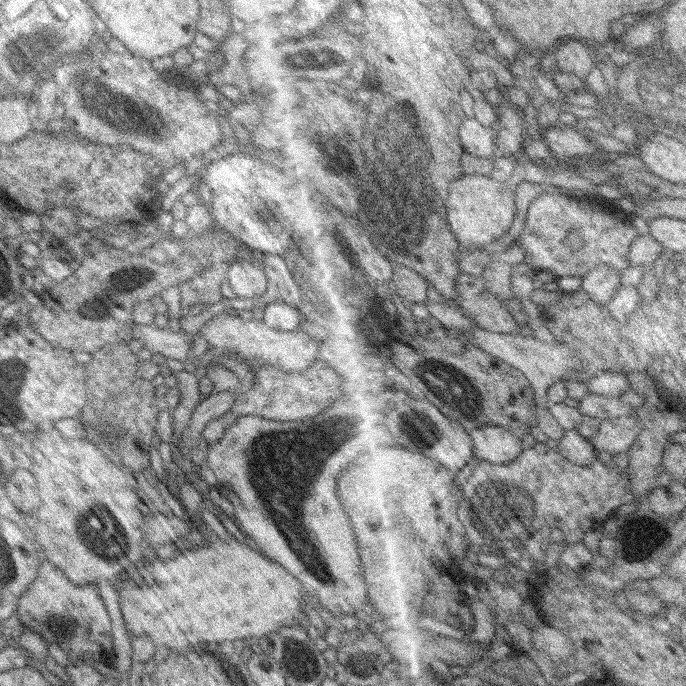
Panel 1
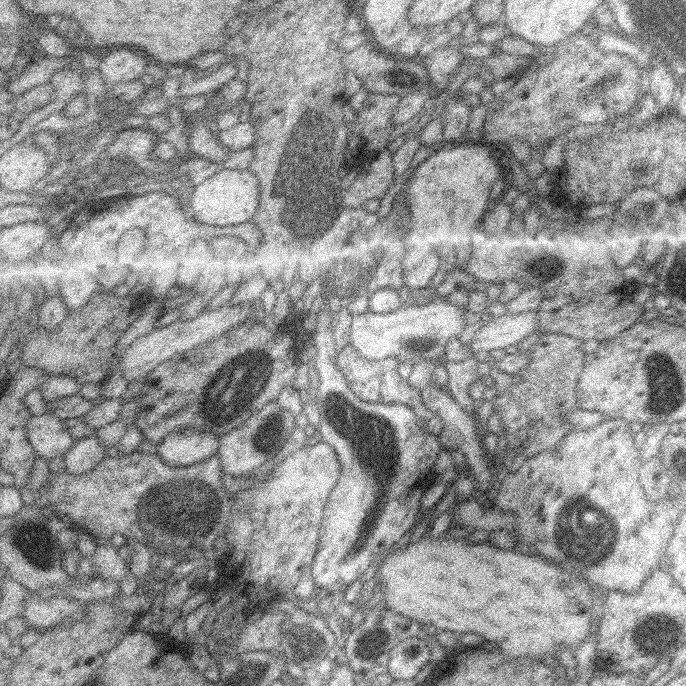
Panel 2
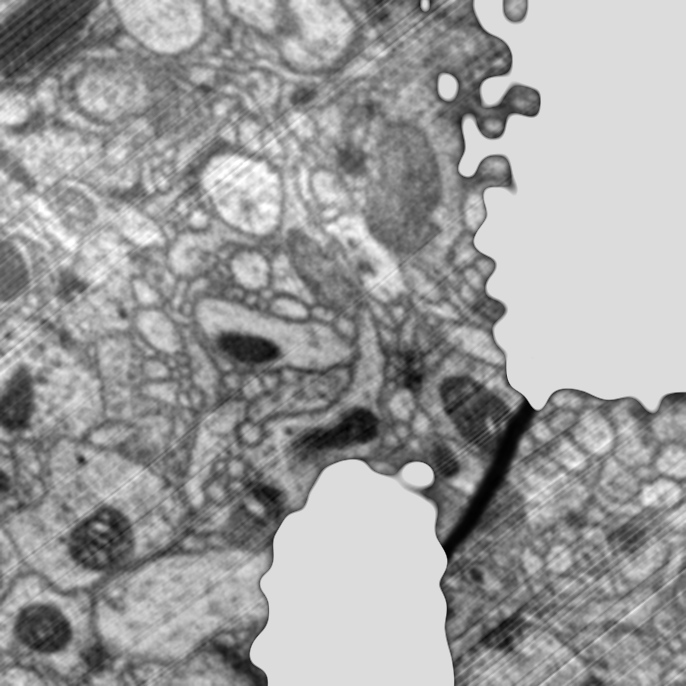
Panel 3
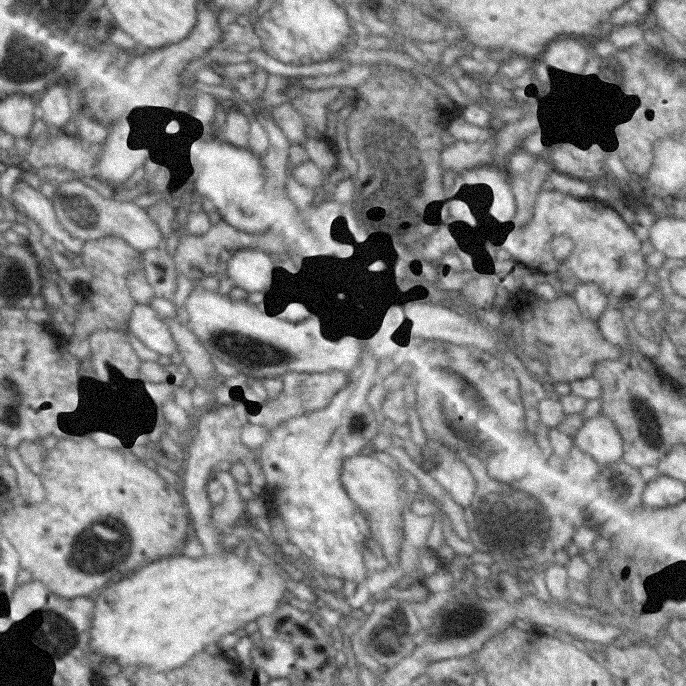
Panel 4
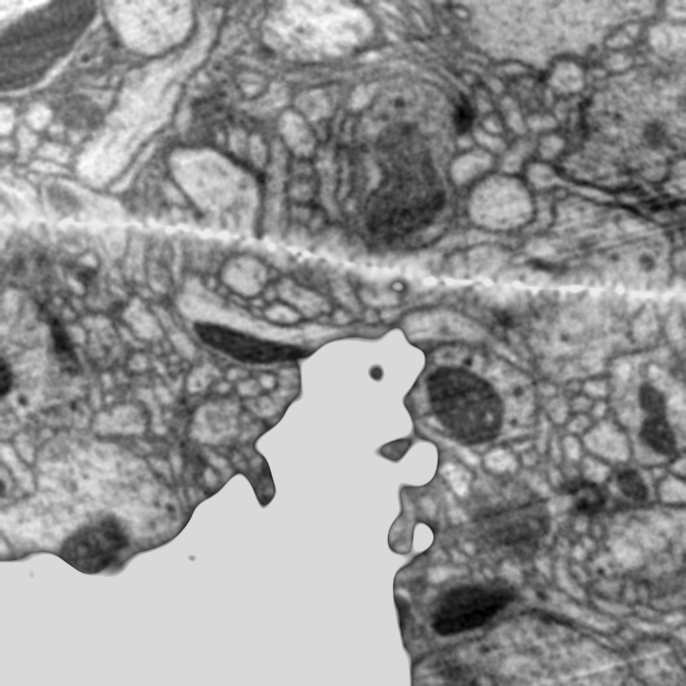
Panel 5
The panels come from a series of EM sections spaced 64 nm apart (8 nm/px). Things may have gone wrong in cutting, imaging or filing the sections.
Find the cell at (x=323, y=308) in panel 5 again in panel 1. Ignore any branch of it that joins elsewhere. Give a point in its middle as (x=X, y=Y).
(x=280, y=289)

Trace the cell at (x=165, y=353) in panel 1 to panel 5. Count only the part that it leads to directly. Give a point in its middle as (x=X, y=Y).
(x=135, y=315)

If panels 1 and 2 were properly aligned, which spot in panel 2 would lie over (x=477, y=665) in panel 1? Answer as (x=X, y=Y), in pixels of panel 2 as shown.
(x=199, y=671)

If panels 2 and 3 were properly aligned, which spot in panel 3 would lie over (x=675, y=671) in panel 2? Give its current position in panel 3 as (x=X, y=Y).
(x=21, y=663)

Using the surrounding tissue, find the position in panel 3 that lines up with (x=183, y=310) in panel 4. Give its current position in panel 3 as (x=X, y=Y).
(x=182, y=308)

